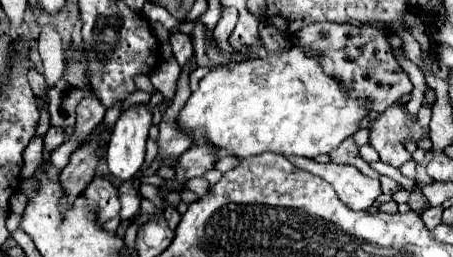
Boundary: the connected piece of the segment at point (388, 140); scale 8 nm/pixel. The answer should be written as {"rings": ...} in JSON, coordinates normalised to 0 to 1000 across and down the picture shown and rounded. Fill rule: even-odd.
{"rings":[[[890,409],[859,416],[828,471],[815,541],[819,572],[828,572],[828,588],[837,595],[841,626],[868,650],[885,650],[903,619],[890,549],[912,541],[916,556],[925,556],[925,541],[934,533],[934,510],[921,486],[921,471],[907,471],[890,424],[894,424]]]}

